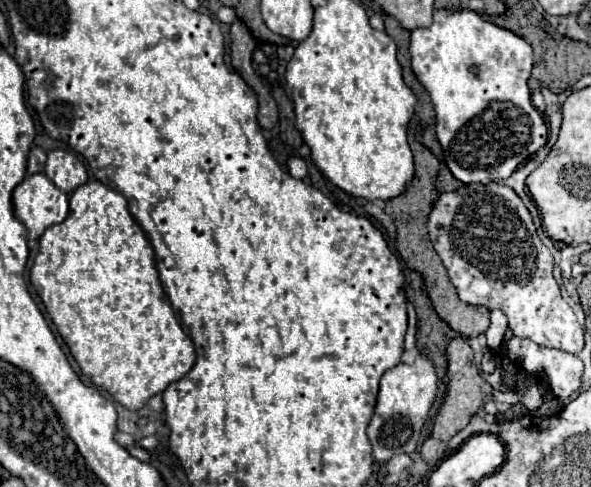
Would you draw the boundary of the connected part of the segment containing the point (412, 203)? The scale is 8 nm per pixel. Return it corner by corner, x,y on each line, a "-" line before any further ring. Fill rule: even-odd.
417,141
411,143
411,151
415,157
415,177
399,197
387,201
387,205
385,205
387,215
393,217
393,221
397,225
397,241
399,241
397,251
399,251
401,259
407,263
407,267
411,267
423,275
431,303
433,303
435,311
439,313
439,317
443,321
447,321
449,327
453,331
461,333
463,337
467,337
467,339
477,337
477,335
485,333
489,327
489,309
487,307
473,307
473,305
467,305
459,299
453,283
449,281
447,269
441,263
439,255
435,253
435,249
429,241
429,233
427,233
427,217
429,217
429,213
433,209
433,201
437,197
435,179
437,179
437,171
439,171
439,161
425,145
421,145

